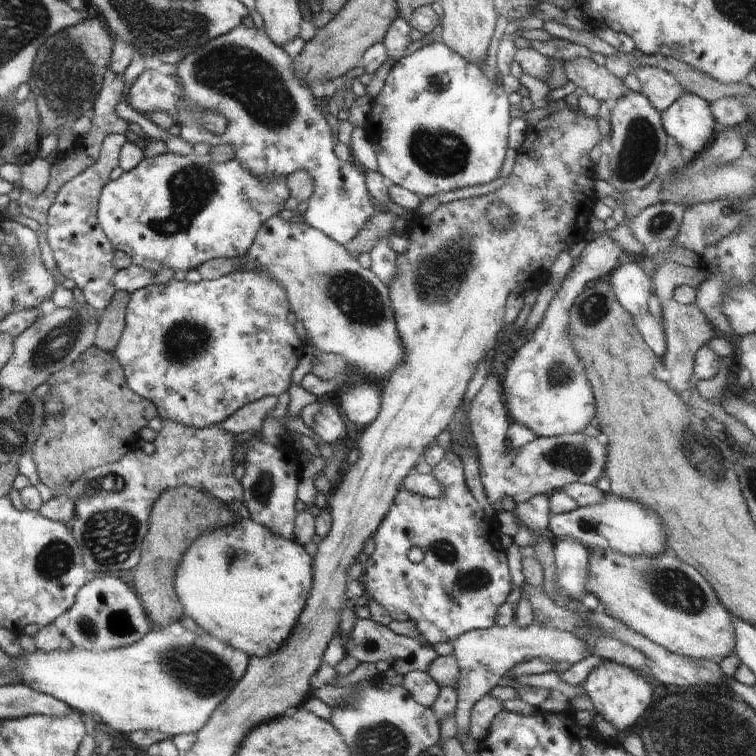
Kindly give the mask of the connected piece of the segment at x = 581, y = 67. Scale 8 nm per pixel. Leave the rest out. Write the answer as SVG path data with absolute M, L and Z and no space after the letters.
M578 57L564 61L564 70L569 80L599 102L610 98L618 100L629 91L622 79L610 74L604 65L598 65L592 58Z

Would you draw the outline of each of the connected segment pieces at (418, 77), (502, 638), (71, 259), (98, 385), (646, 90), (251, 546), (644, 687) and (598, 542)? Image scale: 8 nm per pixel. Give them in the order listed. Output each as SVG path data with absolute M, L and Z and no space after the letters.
M434 41L400 58L389 70L379 94L372 98L374 114L368 125L378 172L422 198L496 180L508 150L508 95L502 84L486 77L478 64L466 62L443 42Z
M513 622L506 627L494 625L480 631L464 632L458 638L450 640L450 644L452 644L452 654L456 658L460 674L455 708L458 739L469 732L472 704L487 696L494 686L502 684L502 679L509 668L514 668L518 663L526 662L530 658L544 658L554 660L556 663L570 662L573 665L580 662L588 650L586 644L572 632L556 627L544 628L540 624L516 626Z
M124 134L106 136L101 144L97 161L84 172L69 180L58 190L47 212L46 238L56 259L56 266L63 279L70 278L80 288L83 300L94 310L103 311L115 295L112 278L118 268L114 266L114 246L104 234L96 214L102 188L109 181L110 172L119 166L120 149L127 142Z
M96 345L89 346L72 364L52 374L48 383L50 391L62 398L64 412L54 418L46 414L37 447L33 448L33 461L42 484L57 497L86 472L136 450L141 431L149 419L157 416L157 410L153 402L132 392L115 354Z
M644 66L638 68L634 76L640 80L641 92L660 114L686 91L673 74L660 68Z
M252 518L238 519L234 526L216 528L214 531L202 533L194 540L189 550L184 553L184 556L182 556L182 560L178 564L178 570L176 570L176 576L174 576L174 592L176 592L176 596L178 596L178 600L182 604L182 608L184 608L184 616L190 616L206 633L210 633L212 636L218 638L218 640L222 640L227 645L236 648L236 650L246 652L249 657L270 656L284 646L286 640L292 636L294 628L298 626L298 620L300 620L300 616L304 612L306 600L310 596L313 584L313 557L306 552L304 546L296 542L294 538L286 540L282 536L276 536L274 532L267 529L266 526L254 522Z
M607 659L590 670L581 686L592 700L596 713L604 720L608 720L617 730L630 730L638 722L638 718L646 712L652 698L650 682L646 682L638 671Z
M616 496L596 506L579 506L567 513L551 515L548 530L557 540L580 542L589 552L608 549L624 556L654 556L666 550L666 532L660 516L638 502Z

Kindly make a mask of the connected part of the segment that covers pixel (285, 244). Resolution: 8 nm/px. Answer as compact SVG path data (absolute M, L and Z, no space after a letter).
M274 215L262 224L246 256L240 257L240 260L240 271L266 272L282 285L286 290L290 312L297 316L300 328L305 329L318 352L339 354L347 364L362 370L362 374L372 380L387 378L398 364L402 364L404 348L398 336L389 288L378 280L370 268L362 268L344 244L334 242L324 232L305 222L294 224Z

